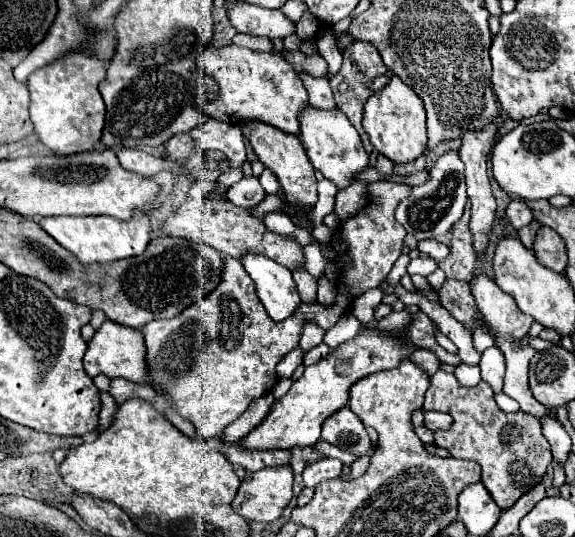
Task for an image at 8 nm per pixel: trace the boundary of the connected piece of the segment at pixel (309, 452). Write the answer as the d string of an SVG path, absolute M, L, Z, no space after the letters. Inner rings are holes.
M296 446L290 450L290 454L292 454L292 470L294 470L294 474L302 474L304 468L308 466L308 462L312 462L314 458L322 458L321 454L318 454L314 447L299 447Z

